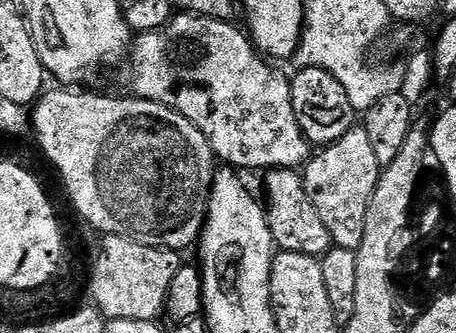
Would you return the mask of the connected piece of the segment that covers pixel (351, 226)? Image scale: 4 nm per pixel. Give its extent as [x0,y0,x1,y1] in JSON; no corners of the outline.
[302,125,382,250]

